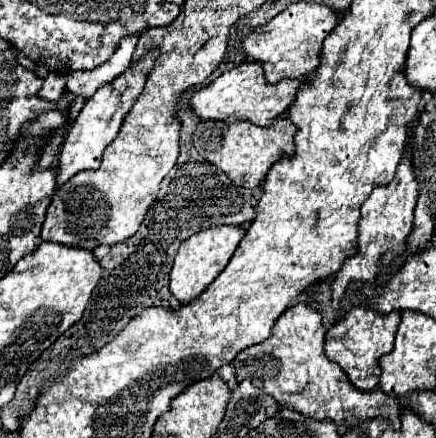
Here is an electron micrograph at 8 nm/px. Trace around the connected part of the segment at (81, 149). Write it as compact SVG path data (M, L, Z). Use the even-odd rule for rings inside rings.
M156 48L148 52L148 56L140 60L140 64L132 64L130 70L124 72L124 76L116 78L112 84L108 84L108 88L100 88L100 92L96 92L96 96L92 96L92 100L84 104L84 108L80 110L80 114L76 116L76 120L68 130L68 140L62 146L62 152L56 164L56 186L66 184L80 170L100 166L104 148L116 140L124 116L136 102L136 96L142 92L144 76L148 76L148 70L152 70L152 56L156 56Z

